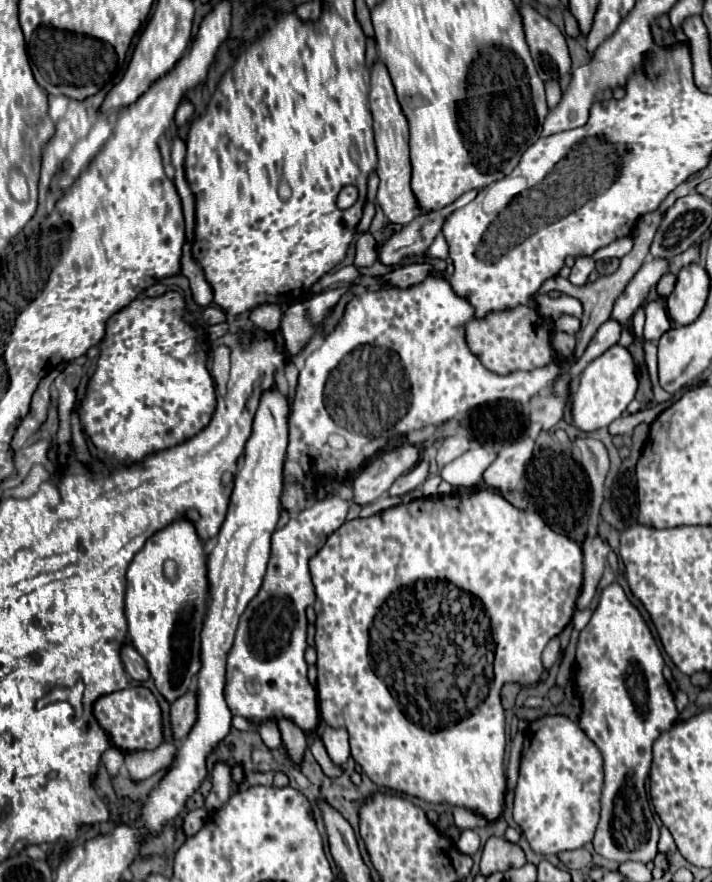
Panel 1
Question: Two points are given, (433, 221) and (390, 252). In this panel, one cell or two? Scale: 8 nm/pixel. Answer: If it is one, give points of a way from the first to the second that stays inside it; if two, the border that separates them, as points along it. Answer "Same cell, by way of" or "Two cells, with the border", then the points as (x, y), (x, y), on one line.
Same cell, by way of (410, 230), (389, 251)

